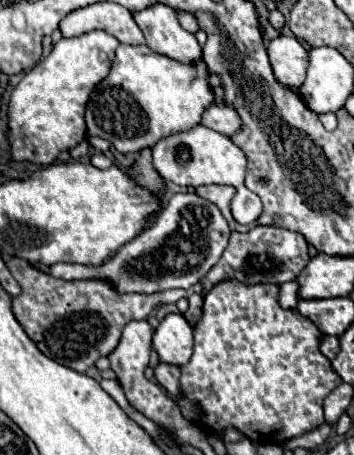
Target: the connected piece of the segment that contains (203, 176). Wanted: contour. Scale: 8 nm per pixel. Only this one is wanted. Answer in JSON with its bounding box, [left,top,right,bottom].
[154,125,246,187]

